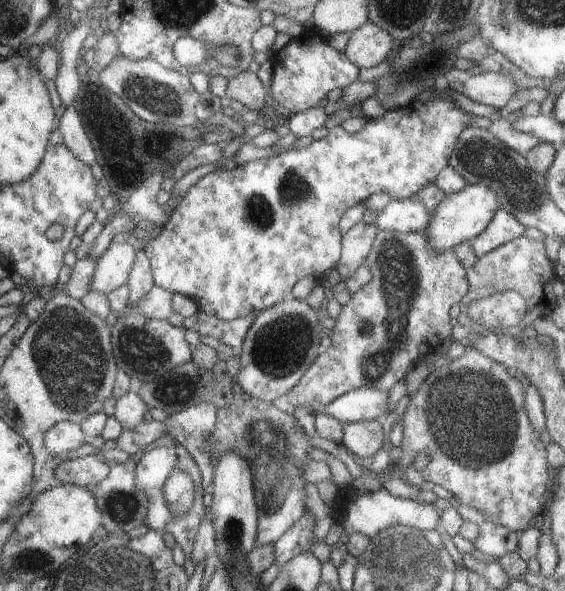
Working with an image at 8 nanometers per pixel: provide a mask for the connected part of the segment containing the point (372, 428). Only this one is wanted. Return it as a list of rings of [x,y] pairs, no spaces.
[[[369,419],[343,424],[342,431],[341,444],[356,459],[373,456],[387,444],[380,420]]]

